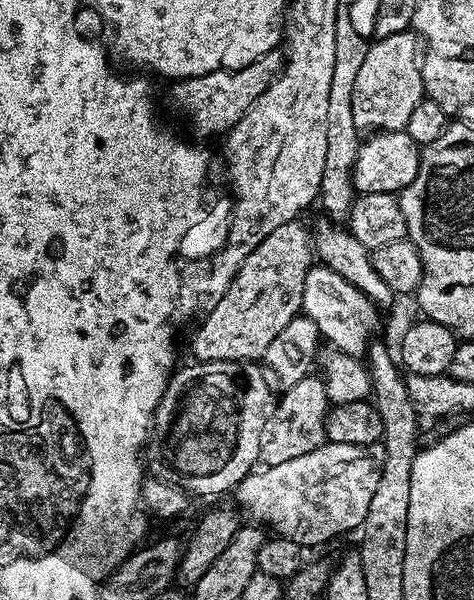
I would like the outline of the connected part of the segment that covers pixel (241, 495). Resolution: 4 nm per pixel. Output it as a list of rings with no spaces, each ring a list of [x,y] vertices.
[[[324,442],[322,445],[313,449],[311,452],[307,452],[302,456],[297,456],[296,459],[287,460],[282,464],[275,466],[268,466],[265,469],[252,472],[243,478],[238,483],[233,491],[233,497],[236,498],[236,507],[255,524],[269,524],[273,526],[274,533],[277,533],[282,538],[293,540],[300,548],[307,548],[307,546],[319,546],[327,543],[341,532],[349,532],[353,529],[355,531],[360,529],[365,520],[365,515],[369,512],[370,501],[373,500],[374,491],[377,489],[378,481],[381,476],[381,468],[384,466],[384,447],[382,443],[375,443],[369,446],[355,445],[355,444],[337,444],[336,442]]]

